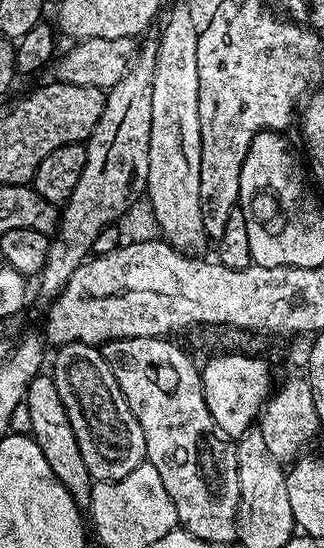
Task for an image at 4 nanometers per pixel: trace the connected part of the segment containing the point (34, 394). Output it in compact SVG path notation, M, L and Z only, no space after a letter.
M38 375L27 387L23 402L23 413L29 416L29 429L33 440L39 443L43 455L47 455L47 463L51 463L51 471L67 487L67 491L77 500L78 506L89 504L91 478L87 467L83 463L83 455L79 451L77 429L69 418L70 410L63 403L59 391L55 387L52 376Z

